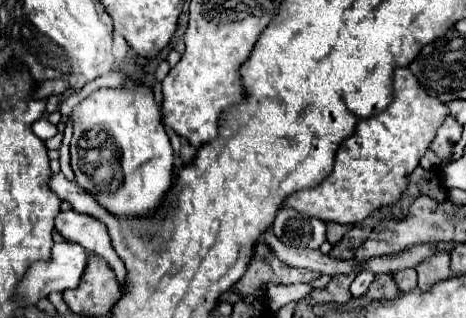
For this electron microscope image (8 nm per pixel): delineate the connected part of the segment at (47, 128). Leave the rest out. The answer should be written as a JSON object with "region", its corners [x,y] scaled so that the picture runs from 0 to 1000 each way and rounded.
{"region":[[[101,365],[84,371],[75,390],[71,390],[71,415],[88,434],[88,440],[101,440],[101,434],[114,434],[122,421],[122,403],[101,377]]]}

